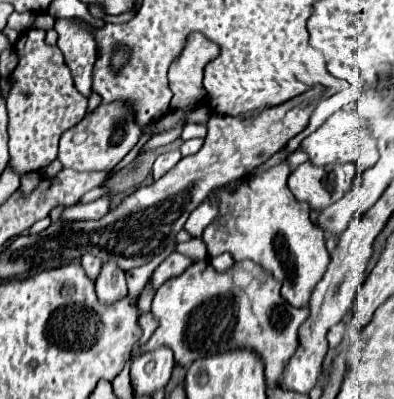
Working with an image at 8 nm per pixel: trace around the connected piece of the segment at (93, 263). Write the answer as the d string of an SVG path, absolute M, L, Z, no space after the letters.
M84 254L80 260L82 260L82 266L84 266L86 274L94 280L94 278L100 274L100 266L102 266L100 258L94 258L92 254Z

